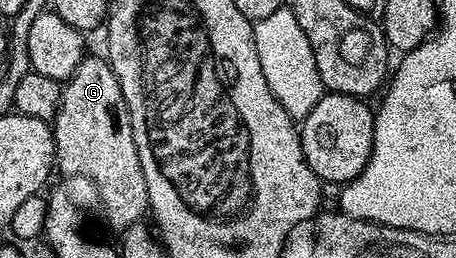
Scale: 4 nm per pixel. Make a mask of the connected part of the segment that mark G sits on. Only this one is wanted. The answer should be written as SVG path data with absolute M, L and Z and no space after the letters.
M84 56L83 62L75 68L75 74L67 78L63 85L63 102L59 105L59 113L53 122L53 132L55 135L55 165L67 177L88 177L95 184L95 189L99 192L99 205L103 208L103 217L118 231L126 231L131 225L140 224L148 212L147 188L145 187L145 171L141 171L141 159L137 159L137 143L133 139L133 127L131 126L131 116L125 103L125 95L121 91L121 83L117 83L117 75L112 71L110 64L102 56Z

